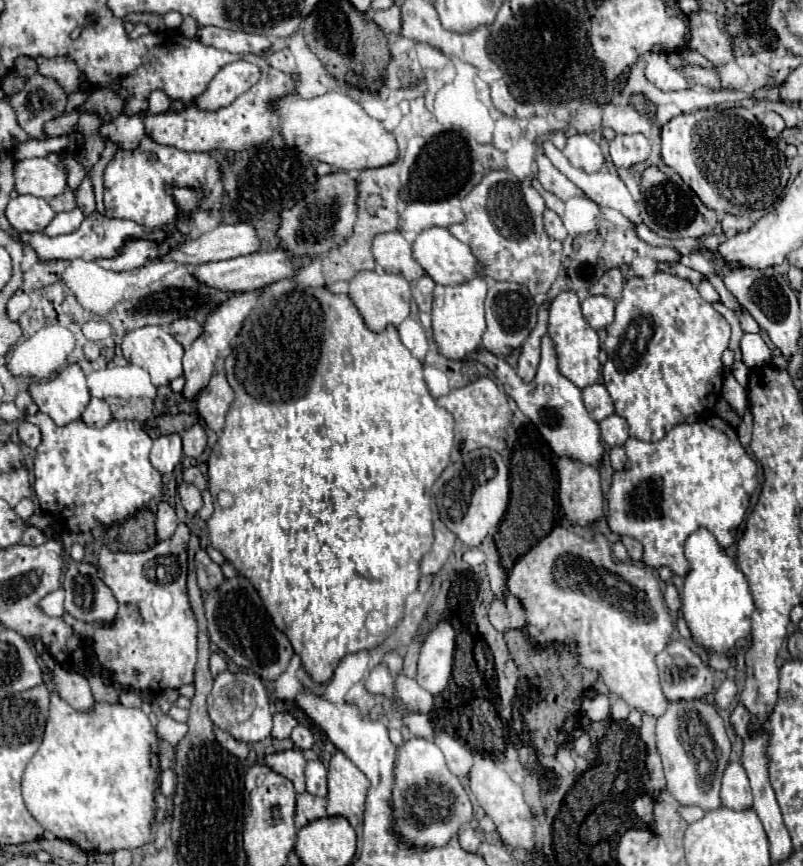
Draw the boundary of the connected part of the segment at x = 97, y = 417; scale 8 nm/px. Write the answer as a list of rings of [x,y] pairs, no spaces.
[[[91,398],[87,410],[83,412],[81,420],[87,424],[87,426],[93,426],[93,428],[103,428],[109,420],[111,420],[111,410],[109,406],[105,404],[105,400],[97,400],[97,398]]]

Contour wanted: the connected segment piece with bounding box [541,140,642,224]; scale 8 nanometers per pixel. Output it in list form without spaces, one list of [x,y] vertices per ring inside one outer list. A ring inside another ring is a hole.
[[[543,140],[541,148],[543,148],[545,156],[551,160],[551,164],[559,172],[563,172],[577,188],[581,188],[587,198],[597,202],[601,208],[607,206],[607,208],[619,210],[633,224],[642,223],[637,203],[629,194],[629,190],[623,184],[623,180],[615,172],[603,168],[601,172],[585,174],[583,170],[573,168],[569,164],[569,160],[549,140]]]

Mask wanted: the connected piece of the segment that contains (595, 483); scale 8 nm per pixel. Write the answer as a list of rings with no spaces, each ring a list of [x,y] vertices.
[[[563,456],[557,462],[557,472],[559,502],[569,522],[587,526],[597,520],[603,514],[599,468]]]

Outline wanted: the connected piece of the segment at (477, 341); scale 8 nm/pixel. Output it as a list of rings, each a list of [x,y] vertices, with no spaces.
[[[475,276],[457,286],[435,286],[433,298],[433,336],[437,348],[447,358],[465,358],[481,346],[481,336],[485,332],[483,302],[487,294],[487,282],[483,276]]]

